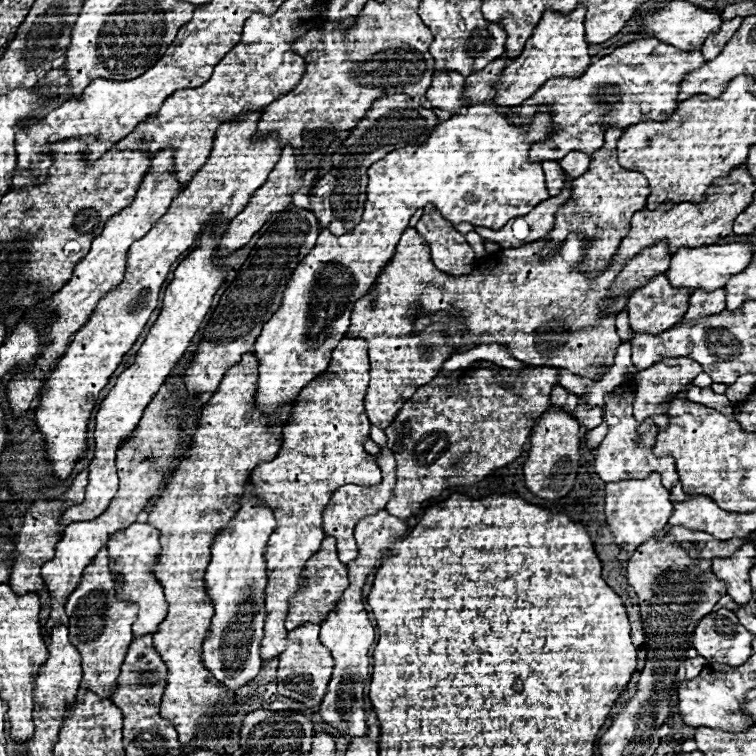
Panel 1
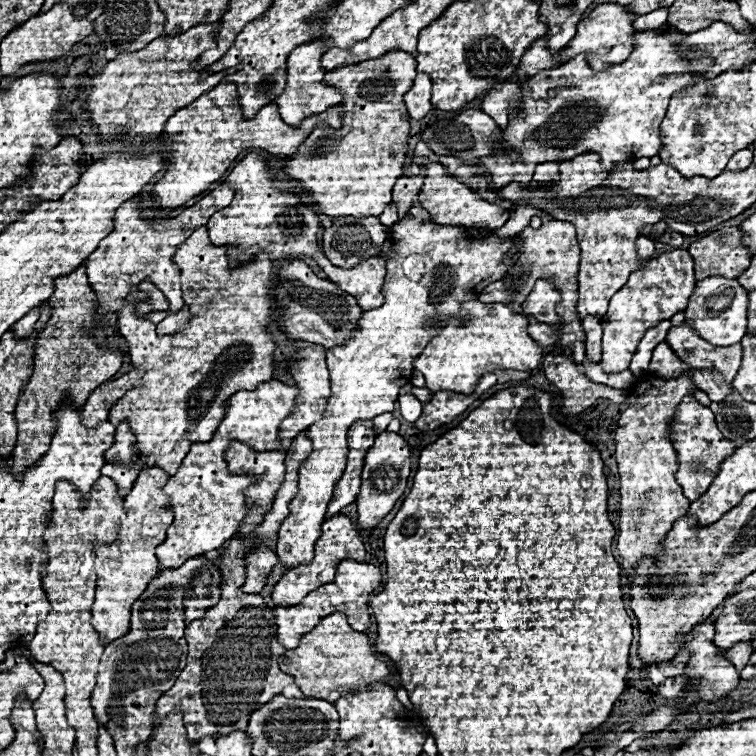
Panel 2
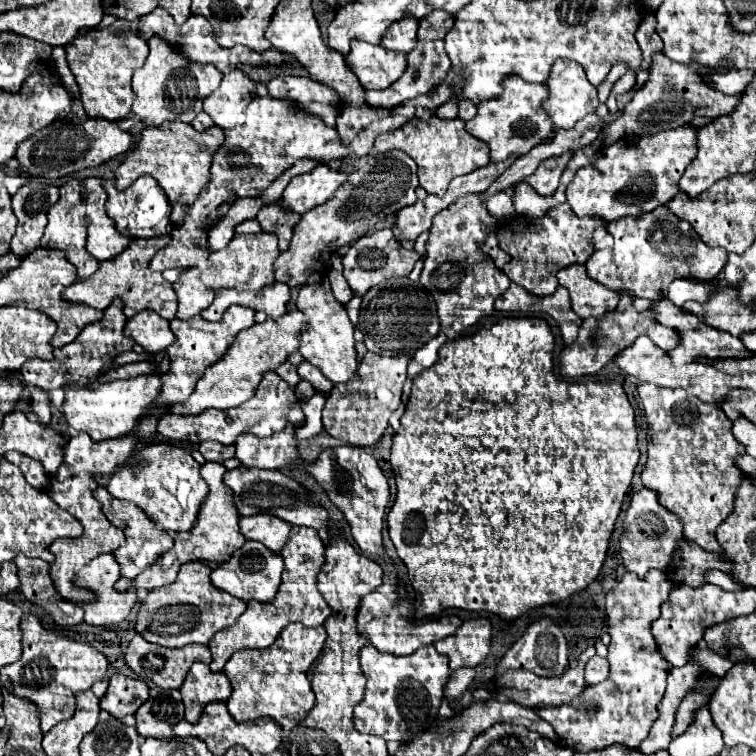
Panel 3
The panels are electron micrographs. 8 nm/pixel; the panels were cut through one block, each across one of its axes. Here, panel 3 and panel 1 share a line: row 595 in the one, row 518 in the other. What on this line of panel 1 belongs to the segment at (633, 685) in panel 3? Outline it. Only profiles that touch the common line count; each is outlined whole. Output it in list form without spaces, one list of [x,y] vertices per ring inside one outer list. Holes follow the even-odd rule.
[[[650,474],[644,480],[620,480],[606,484],[606,520],[614,534],[616,544],[622,550],[636,550],[642,542],[652,538],[656,530],[662,530],[668,524],[672,514],[670,492],[664,490],[660,474]]]

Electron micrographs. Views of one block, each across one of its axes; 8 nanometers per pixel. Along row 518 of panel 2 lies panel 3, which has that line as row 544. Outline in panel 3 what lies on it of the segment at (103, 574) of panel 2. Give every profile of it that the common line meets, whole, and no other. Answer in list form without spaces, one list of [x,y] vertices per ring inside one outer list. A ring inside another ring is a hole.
[[[98,486],[96,498],[98,498],[98,502],[102,504],[104,516],[106,516],[114,526],[122,528],[124,534],[126,534],[124,546],[120,546],[120,548],[114,550],[114,558],[116,558],[116,562],[120,564],[120,574],[122,574],[124,578],[130,578],[130,580],[136,578],[144,568],[152,566],[152,564],[156,562],[156,558],[158,558],[160,554],[164,554],[164,550],[172,548],[172,544],[174,544],[172,534],[164,532],[158,524],[152,524],[152,520],[148,520],[148,516],[144,516],[144,512],[140,512],[140,508],[136,508],[134,504],[128,504],[126,500],[118,500],[118,498],[110,496],[104,486]]]

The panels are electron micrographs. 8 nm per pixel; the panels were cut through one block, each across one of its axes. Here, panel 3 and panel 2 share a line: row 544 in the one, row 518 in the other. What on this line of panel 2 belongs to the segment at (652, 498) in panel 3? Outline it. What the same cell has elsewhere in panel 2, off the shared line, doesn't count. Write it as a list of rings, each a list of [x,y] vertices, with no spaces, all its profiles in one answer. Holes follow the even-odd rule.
[[[684,374],[674,380],[664,378],[652,378],[650,382],[636,384],[634,390],[628,394],[628,408],[622,412],[616,428],[616,462],[618,462],[618,474],[620,474],[620,526],[618,526],[618,552],[626,562],[638,562],[638,558],[646,554],[660,554],[660,540],[664,534],[672,528],[672,522],[676,518],[686,516],[690,508],[690,500],[682,494],[682,488],[678,486],[674,472],[678,466],[676,452],[672,448],[672,442],[668,440],[670,430],[670,418],[676,410],[676,406],[682,402],[684,396],[692,394],[694,382]]]

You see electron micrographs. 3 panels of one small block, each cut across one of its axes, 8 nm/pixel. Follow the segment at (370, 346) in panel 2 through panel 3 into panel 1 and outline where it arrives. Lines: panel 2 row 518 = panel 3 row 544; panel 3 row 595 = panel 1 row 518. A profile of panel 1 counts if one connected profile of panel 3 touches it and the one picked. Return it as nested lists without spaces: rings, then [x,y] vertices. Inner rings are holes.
[[[342,338],[340,340],[340,344],[332,350],[332,358],[330,358],[330,364],[328,364],[328,370],[320,376],[320,378],[314,378],[302,392],[300,392],[300,396],[296,398],[296,404],[294,404],[294,408],[292,408],[292,420],[284,426],[284,440],[282,440],[282,448],[280,448],[280,454],[272,460],[272,462],[262,462],[262,464],[258,464],[254,470],[252,470],[252,474],[250,474],[250,478],[252,478],[252,482],[256,482],[256,494],[260,494],[266,502],[268,502],[268,508],[272,508],[272,512],[276,514],[276,520],[278,520],[278,526],[276,526],[276,530],[270,534],[270,540],[268,540],[268,548],[266,548],[266,564],[268,564],[268,590],[266,590],[266,594],[268,594],[268,598],[266,598],[266,610],[268,610],[268,618],[266,618],[266,626],[264,626],[264,642],[262,642],[262,648],[260,648],[260,656],[262,656],[262,660],[268,660],[268,658],[278,658],[284,650],[286,650],[286,634],[288,634],[288,630],[284,628],[284,620],[286,620],[286,614],[288,614],[288,598],[292,598],[298,590],[300,590],[300,582],[302,582],[302,570],[304,570],[304,566],[306,566],[306,562],[308,562],[308,558],[312,558],[312,554],[320,548],[320,542],[322,542],[322,538],[324,538],[324,532],[320,530],[320,514],[324,512],[324,506],[330,502],[330,498],[332,498],[332,494],[340,488],[340,486],[344,486],[344,484],[358,484],[358,486],[378,486],[380,484],[380,480],[382,480],[382,472],[380,472],[380,468],[378,468],[378,464],[376,464],[376,460],[374,460],[374,456],[370,456],[366,450],[364,450],[364,440],[366,438],[370,438],[370,420],[368,420],[368,416],[366,416],[366,410],[364,410],[364,394],[366,394],[366,390],[368,390],[368,380],[370,380],[370,376],[368,376],[368,356],[366,356],[366,340],[364,338]]]

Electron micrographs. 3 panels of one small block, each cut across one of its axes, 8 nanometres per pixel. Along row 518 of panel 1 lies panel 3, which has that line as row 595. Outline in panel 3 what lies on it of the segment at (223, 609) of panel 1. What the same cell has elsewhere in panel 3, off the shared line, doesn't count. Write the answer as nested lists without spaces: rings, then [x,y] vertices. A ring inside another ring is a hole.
[[[246,542],[242,548],[238,548],[228,562],[220,564],[216,570],[212,570],[212,584],[222,590],[228,592],[244,602],[272,602],[278,586],[280,586],[280,574],[284,570],[284,560],[280,556],[280,552],[272,552],[268,548],[264,548],[264,544],[256,544],[256,542]]]

